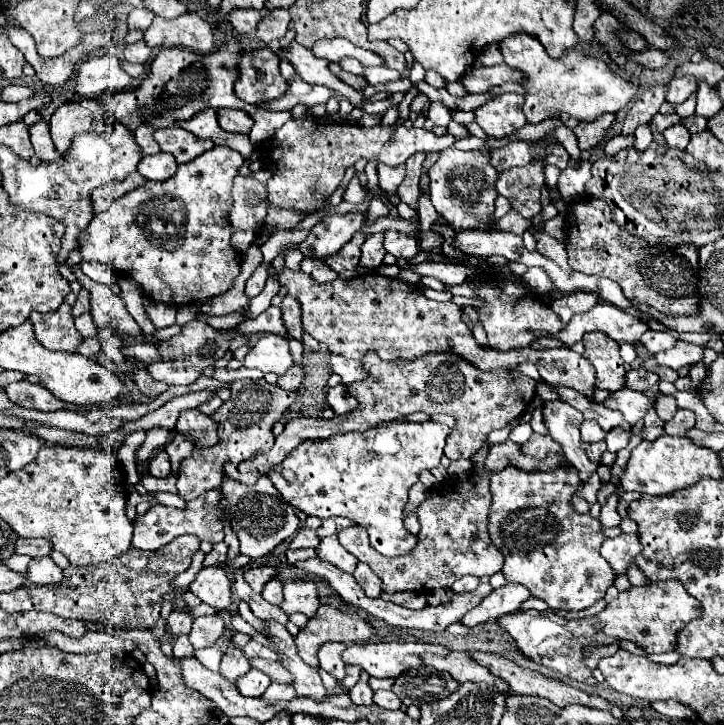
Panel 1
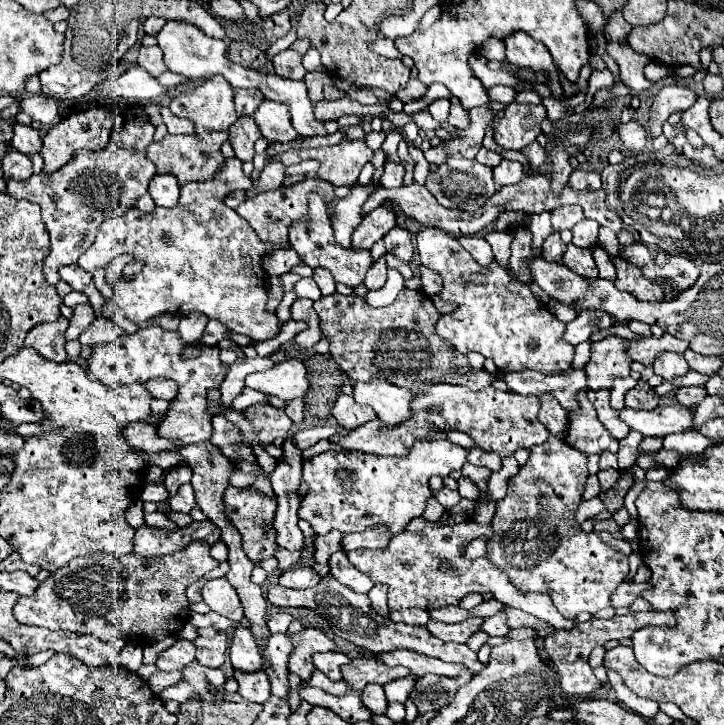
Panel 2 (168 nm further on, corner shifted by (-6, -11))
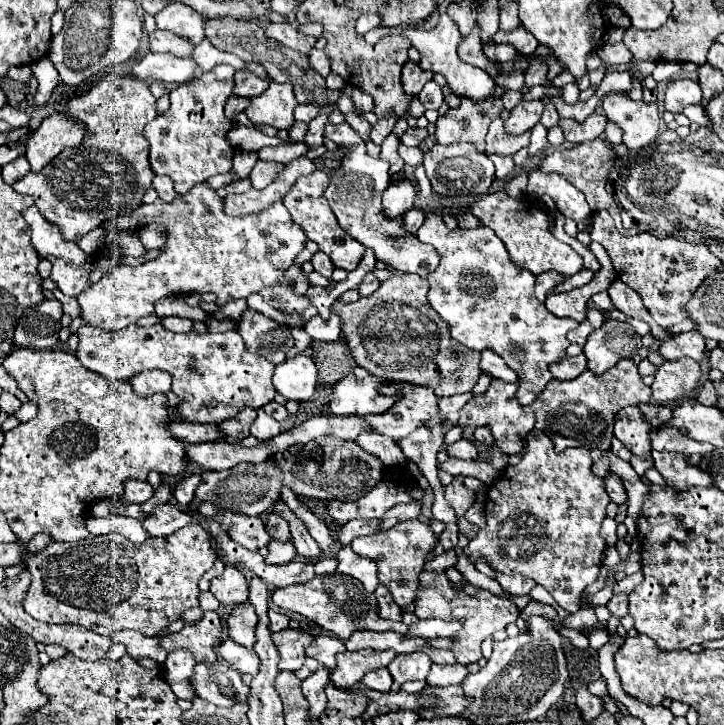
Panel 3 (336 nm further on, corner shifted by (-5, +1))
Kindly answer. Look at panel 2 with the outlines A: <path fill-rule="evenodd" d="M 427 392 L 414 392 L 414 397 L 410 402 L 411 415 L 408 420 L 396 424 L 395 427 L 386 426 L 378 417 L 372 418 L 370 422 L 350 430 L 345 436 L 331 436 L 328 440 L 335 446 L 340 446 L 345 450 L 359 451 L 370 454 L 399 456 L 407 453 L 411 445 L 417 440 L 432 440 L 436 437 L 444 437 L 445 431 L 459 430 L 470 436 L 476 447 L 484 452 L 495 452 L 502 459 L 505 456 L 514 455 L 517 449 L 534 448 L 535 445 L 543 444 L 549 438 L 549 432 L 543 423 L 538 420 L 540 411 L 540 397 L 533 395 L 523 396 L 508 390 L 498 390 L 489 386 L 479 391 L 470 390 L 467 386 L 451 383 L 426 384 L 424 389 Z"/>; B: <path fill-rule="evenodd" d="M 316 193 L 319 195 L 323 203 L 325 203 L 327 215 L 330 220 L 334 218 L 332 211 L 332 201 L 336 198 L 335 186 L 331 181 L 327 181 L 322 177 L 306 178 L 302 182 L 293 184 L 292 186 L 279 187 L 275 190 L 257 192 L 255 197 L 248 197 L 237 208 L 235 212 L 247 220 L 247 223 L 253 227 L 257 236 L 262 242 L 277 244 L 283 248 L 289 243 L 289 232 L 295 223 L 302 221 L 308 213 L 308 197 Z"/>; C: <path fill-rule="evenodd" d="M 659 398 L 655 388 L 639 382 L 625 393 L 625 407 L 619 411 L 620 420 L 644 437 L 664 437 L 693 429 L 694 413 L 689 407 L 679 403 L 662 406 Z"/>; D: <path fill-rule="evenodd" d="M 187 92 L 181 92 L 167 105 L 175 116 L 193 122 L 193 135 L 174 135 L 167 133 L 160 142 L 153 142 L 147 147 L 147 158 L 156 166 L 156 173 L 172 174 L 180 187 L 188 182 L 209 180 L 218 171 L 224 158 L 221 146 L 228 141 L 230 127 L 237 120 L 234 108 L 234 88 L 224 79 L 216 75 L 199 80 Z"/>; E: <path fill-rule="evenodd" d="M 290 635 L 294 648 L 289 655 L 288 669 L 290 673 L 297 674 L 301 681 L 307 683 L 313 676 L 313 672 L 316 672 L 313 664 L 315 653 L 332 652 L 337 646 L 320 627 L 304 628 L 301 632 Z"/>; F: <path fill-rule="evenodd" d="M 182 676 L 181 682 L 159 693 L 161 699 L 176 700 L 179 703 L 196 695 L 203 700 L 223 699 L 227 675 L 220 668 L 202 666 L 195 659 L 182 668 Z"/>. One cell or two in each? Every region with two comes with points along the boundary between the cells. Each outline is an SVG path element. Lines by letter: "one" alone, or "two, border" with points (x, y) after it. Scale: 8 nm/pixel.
A: one
B: one
C: two, border (658, 405), (650, 409), (625, 406)
D: one
E: one
F: one

